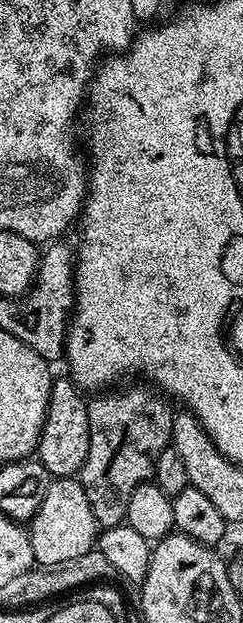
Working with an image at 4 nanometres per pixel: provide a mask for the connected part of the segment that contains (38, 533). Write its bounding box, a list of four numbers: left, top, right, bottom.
[28,476,100,566]

